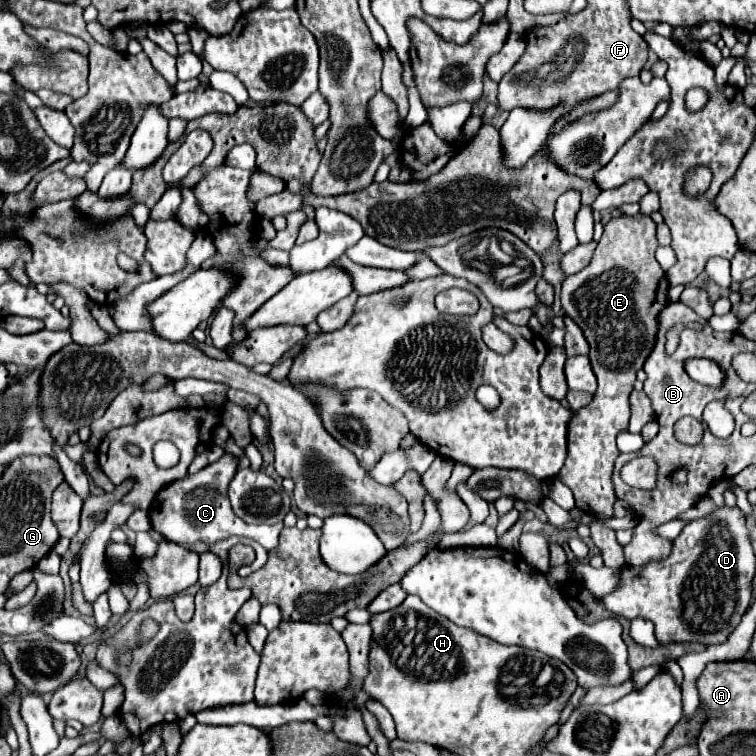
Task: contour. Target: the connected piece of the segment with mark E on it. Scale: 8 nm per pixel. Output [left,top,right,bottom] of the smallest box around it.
[559,216,669,516]

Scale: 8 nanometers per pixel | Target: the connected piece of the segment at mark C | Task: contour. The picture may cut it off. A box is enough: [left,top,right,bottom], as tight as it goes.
[149,456,283,550]

